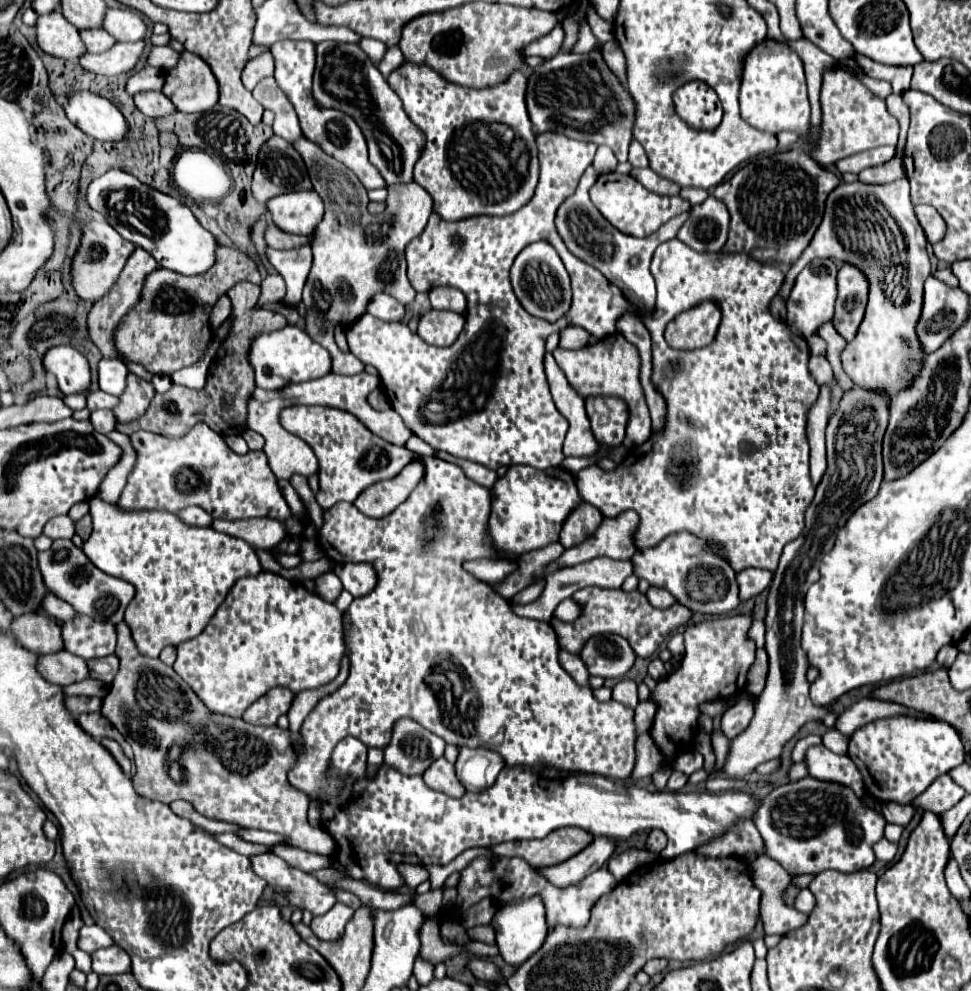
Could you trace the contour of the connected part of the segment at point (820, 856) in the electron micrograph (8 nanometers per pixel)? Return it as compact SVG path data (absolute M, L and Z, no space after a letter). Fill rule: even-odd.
M804 777L796 783L786 783L772 789L754 811L752 823L756 825L764 841L764 855L778 861L790 877L818 875L826 869L834 869L840 873L868 869L876 861L872 847L884 837L886 825L884 817L868 809L858 797L854 797L854 793L850 793L850 789L842 789L842 785L826 785L824 781L814 781L814 777Z

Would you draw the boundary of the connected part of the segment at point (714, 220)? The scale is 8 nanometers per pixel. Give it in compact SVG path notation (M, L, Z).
M714 195L700 205L690 209L690 217L678 231L678 239L688 247L704 253L704 251L720 251L726 243L730 215L722 201Z

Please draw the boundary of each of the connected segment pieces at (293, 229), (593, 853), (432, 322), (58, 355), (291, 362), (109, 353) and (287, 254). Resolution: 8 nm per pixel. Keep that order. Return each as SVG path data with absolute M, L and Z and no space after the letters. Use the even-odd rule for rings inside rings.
M292 191L266 203L272 221L286 233L310 235L322 219L324 203L316 191Z
M594 837L592 843L582 849L578 855L570 857L570 861L564 861L554 867L546 867L542 873L546 879L558 887L568 887L584 879L586 875L598 871L608 863L616 849L616 841L610 837Z
M428 311L420 317L418 335L436 347L448 347L456 341L464 327L464 317L454 311Z
M66 345L50 347L44 353L42 365L56 377L58 389L64 395L84 393L90 387L90 367L86 365L86 357L82 357L82 353L78 353L76 349L70 349Z
M286 325L282 329L260 333L252 339L248 361L256 375L256 385L262 389L280 389L288 383L300 383L324 377L330 373L330 355L328 351L310 339L310 335L298 325Z
M136 247L134 253L128 257L128 261L126 261L122 273L118 275L116 283L112 285L112 289L110 289L100 301L96 301L96 303L92 305L92 309L90 309L90 313L88 313L88 319L86 319L86 323L88 323L88 335L90 335L90 339L98 345L98 349L102 351L104 357L114 357L116 351L114 351L114 343L112 343L112 331L114 331L118 319L124 317L124 313L128 313L128 311L134 307L134 303L138 303L140 289L142 289L142 281L144 281L146 273L150 273L150 271L154 271L154 269L156 269L156 261L154 261L144 249Z
M308 245L284 251L266 247L268 263L278 271L278 275L282 275L286 283L286 305L294 305L302 299L302 287L306 283L306 273L310 271L310 257L312 253Z

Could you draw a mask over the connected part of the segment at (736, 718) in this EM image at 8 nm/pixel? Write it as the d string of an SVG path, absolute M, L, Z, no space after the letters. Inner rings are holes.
M746 697L738 699L738 703L736 703L732 709L728 709L728 711L724 713L722 721L720 721L720 731L722 731L722 735L724 735L728 741L732 741L734 737L738 737L738 735L748 727L752 715L754 715L754 705L752 705Z

